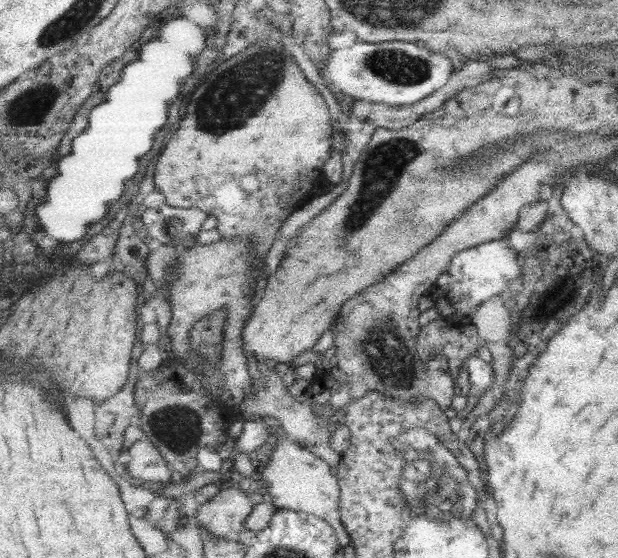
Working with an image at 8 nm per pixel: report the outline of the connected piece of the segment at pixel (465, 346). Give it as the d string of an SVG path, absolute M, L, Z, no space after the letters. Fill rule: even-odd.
M449 317L449 319L437 318L430 324L422 326L418 340L418 351L424 363L430 363L432 355L444 355L450 363L450 373L457 381L462 371L462 365L471 357L477 355L480 347L486 345L486 341L479 335L478 327L475 325L472 317Z

